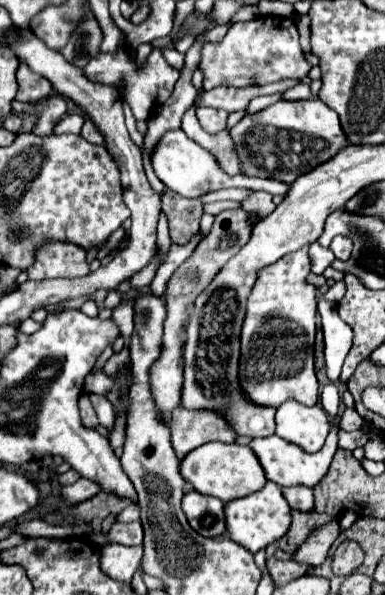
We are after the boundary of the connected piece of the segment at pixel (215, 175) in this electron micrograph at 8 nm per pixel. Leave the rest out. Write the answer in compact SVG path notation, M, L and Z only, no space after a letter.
M173 129L163 133L159 145L155 145L153 153L151 153L151 163L155 169L155 175L165 183L167 189L179 193L181 197L199 197L203 193L209 191L217 191L217 189L225 188L243 188L243 189L263 189L269 191L271 195L285 195L289 185L281 183L281 181L273 181L273 179L261 179L261 177L245 177L245 175L225 175L217 161L211 157L209 151L205 151L199 143L195 143L193 139L189 139L181 129Z

